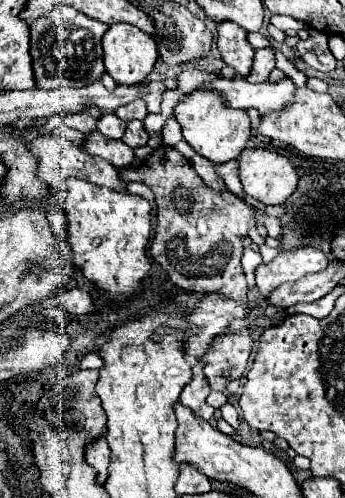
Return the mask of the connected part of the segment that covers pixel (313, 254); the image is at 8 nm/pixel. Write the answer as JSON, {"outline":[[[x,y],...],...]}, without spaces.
{"outline":[[[301,247],[291,251],[281,251],[271,263],[261,263],[255,269],[257,289],[261,299],[269,299],[269,295],[287,281],[297,281],[305,275],[313,275],[323,271],[329,265],[329,257],[315,247]]]}

